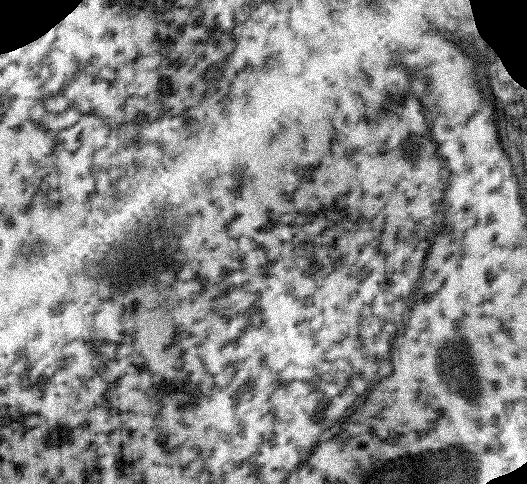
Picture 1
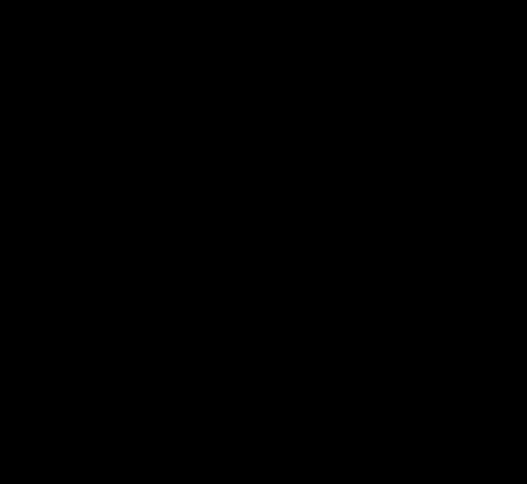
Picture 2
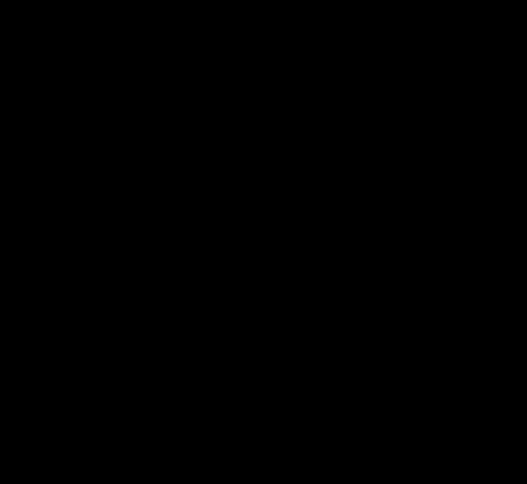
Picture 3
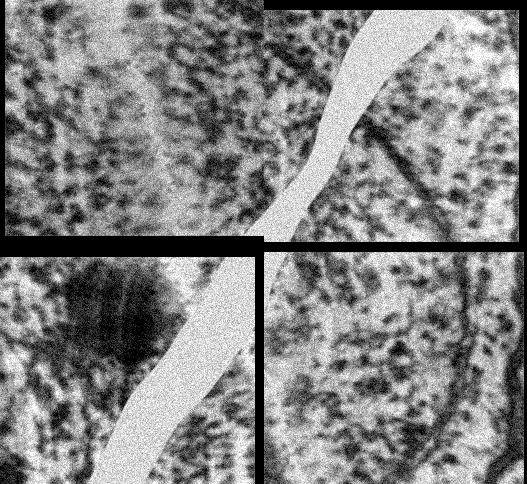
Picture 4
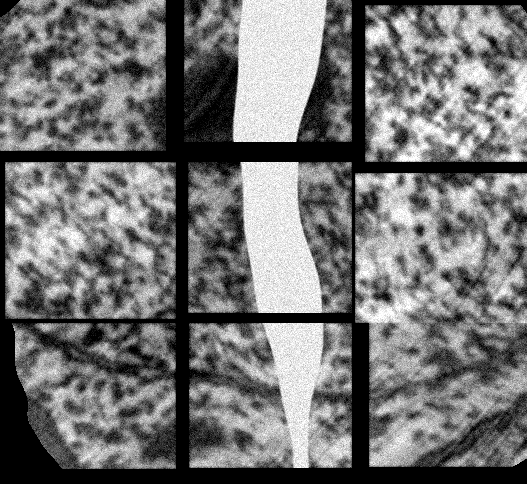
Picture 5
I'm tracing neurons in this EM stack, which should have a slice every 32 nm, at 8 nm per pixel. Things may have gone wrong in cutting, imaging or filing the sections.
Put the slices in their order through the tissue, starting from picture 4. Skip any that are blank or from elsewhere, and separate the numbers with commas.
4, 5, 1

